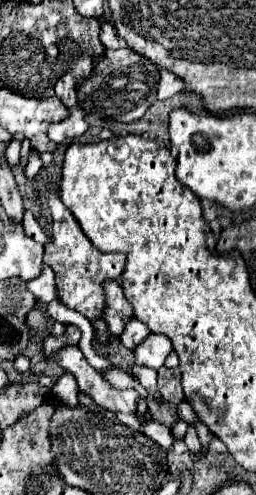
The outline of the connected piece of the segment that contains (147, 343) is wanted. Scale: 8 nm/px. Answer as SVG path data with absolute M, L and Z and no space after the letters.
M149 334L137 348L135 348L135 362L139 366L149 366L149 368L161 368L165 364L165 358L171 352L171 340L161 334Z

